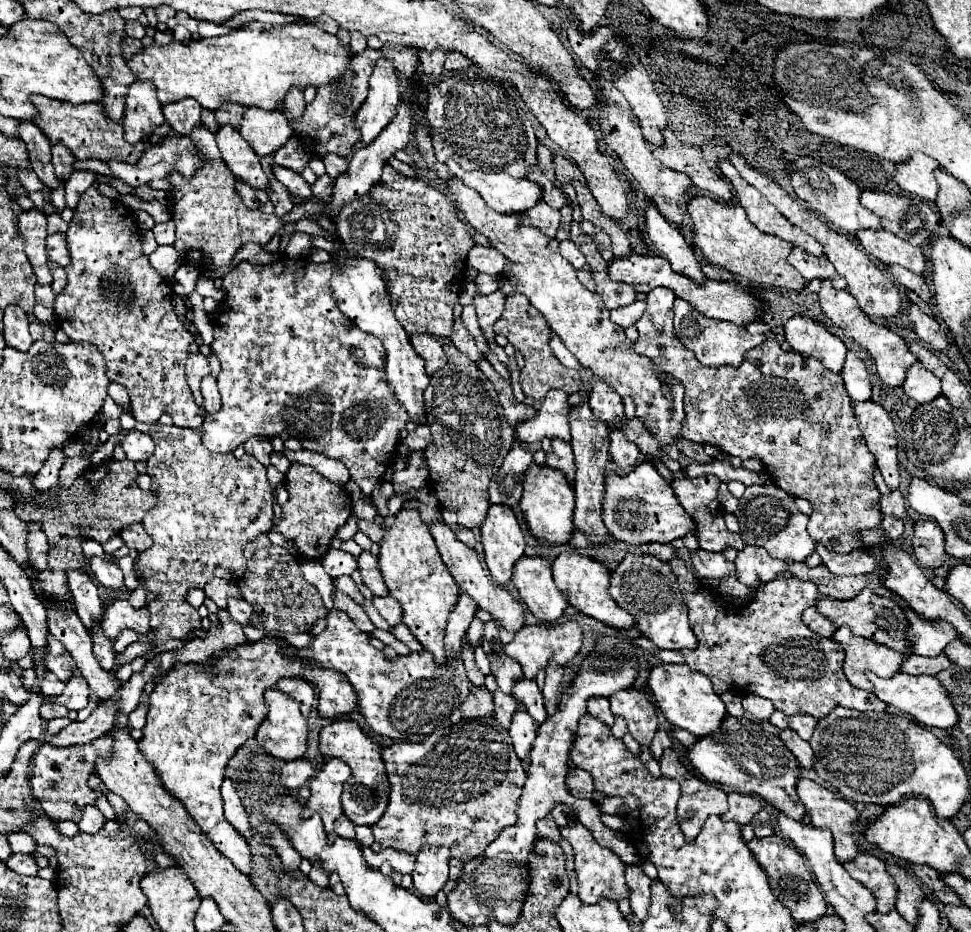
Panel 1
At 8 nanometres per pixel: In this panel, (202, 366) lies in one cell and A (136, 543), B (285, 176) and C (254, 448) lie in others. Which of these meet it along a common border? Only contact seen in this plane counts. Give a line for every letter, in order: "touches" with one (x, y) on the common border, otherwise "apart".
A: apart
B: apart
C: apart

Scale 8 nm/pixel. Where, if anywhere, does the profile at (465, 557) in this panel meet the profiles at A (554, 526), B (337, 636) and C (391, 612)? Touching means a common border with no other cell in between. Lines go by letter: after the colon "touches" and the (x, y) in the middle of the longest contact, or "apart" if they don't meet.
A: apart
B: touches (470, 597)
C: apart

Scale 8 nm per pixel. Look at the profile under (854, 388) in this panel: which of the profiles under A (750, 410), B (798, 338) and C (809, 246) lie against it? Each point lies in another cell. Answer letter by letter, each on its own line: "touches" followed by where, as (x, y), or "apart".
A: touches (845, 388)
B: touches (844, 361)
C: apart

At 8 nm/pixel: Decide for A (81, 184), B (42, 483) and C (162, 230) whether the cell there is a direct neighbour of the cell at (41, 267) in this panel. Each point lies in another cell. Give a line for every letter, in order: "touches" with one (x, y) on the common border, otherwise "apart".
A: apart
B: apart
C: apart

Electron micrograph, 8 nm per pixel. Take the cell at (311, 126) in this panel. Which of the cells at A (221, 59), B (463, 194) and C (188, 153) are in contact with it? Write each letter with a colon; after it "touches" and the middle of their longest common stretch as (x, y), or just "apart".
A: touches (341, 77)
B: apart
C: apart

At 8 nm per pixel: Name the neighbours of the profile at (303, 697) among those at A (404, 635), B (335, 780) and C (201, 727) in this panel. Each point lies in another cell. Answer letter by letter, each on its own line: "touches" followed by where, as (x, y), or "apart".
A: apart
B: apart
C: touches (295, 676)

